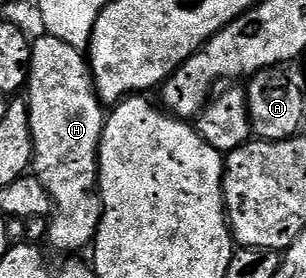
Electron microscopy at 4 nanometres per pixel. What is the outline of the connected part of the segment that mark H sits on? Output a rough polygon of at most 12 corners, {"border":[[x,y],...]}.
{"border":[[42,34],[24,89],[48,244],[102,221],[104,105],[83,49]]}

